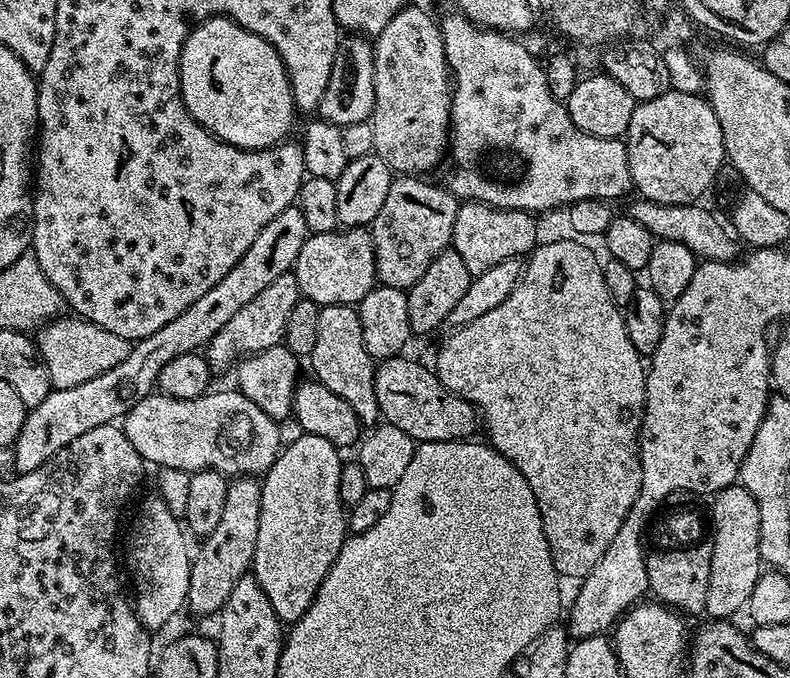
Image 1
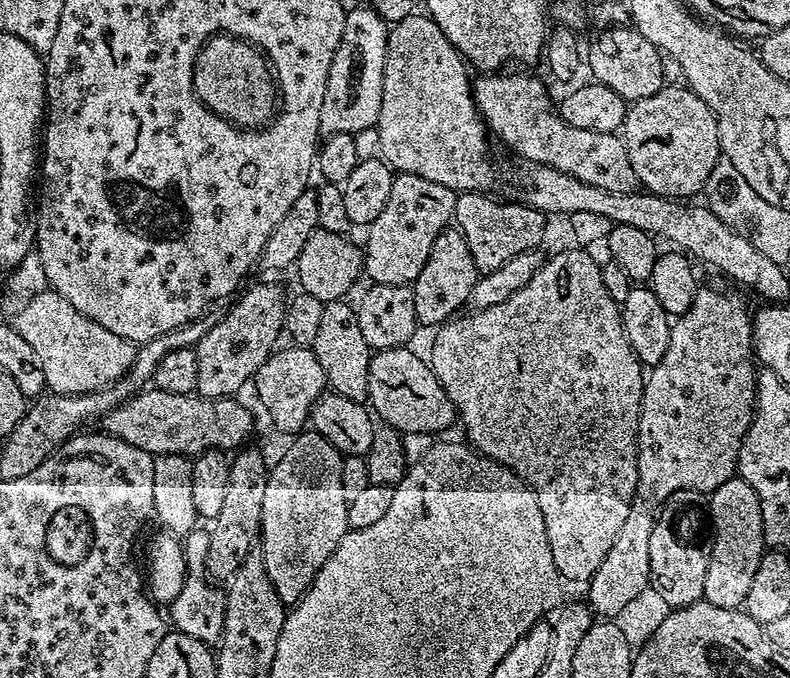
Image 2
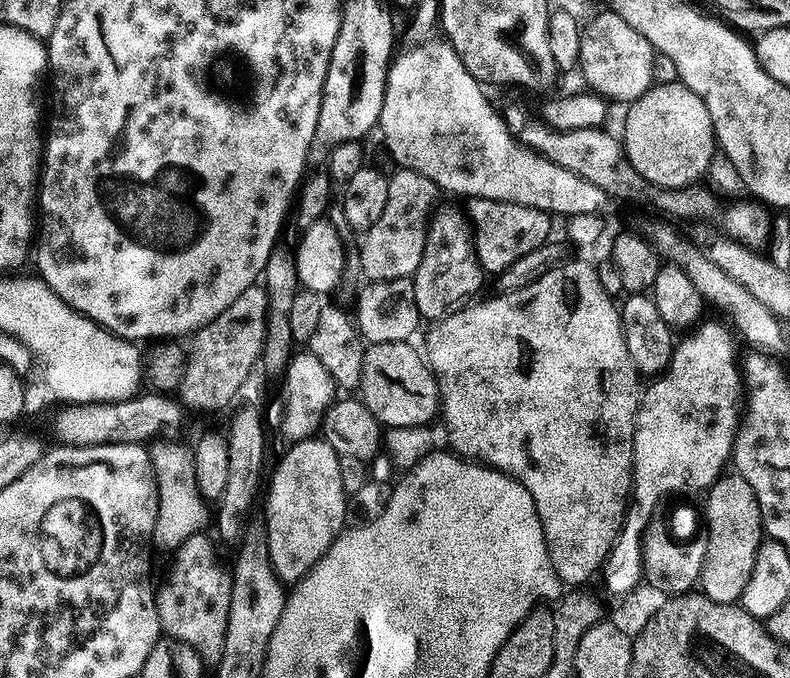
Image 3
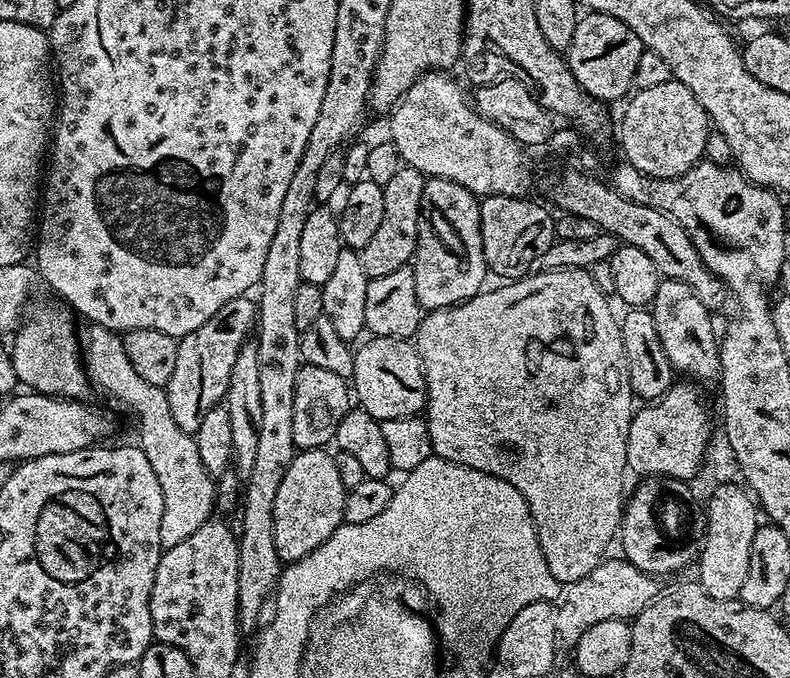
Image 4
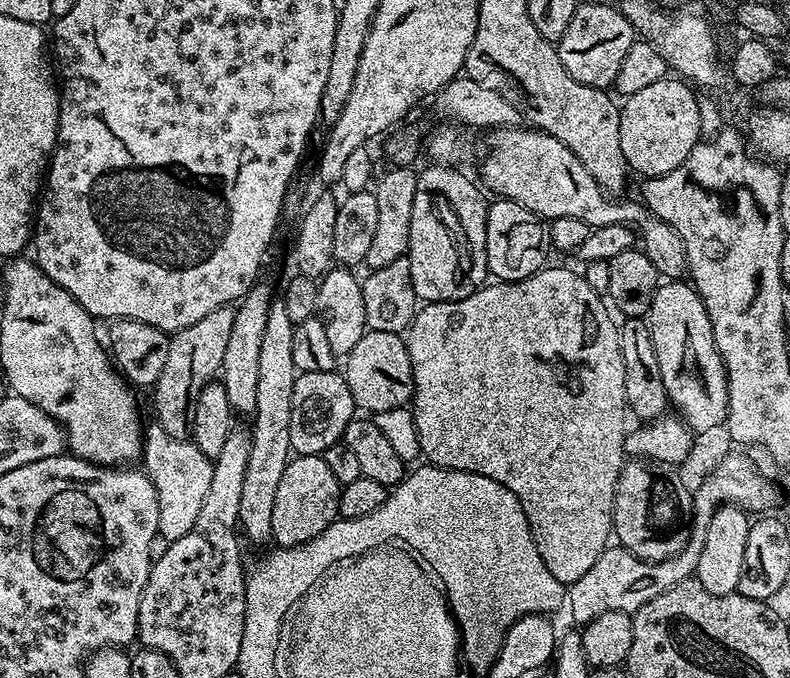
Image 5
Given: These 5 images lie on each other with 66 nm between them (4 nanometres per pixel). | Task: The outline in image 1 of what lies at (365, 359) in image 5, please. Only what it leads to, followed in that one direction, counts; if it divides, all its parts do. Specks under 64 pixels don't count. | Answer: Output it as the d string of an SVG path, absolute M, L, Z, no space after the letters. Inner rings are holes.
M407 355L392 356L381 360L376 366L375 390L378 394L381 417L399 430L404 430L415 442L425 440L463 440L471 437L472 431L478 428L478 412L472 403L454 394L445 384L441 384L431 367L423 368L416 360L407 360Z

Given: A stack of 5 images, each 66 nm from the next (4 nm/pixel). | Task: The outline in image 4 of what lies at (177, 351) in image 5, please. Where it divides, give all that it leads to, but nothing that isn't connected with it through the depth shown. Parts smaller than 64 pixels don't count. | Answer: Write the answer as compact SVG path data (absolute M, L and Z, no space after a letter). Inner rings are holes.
M243 295L226 302L210 322L202 322L198 330L190 330L190 334L179 337L178 358L166 391L170 415L181 434L195 434L202 418L228 395L230 370L234 370L238 350L242 350L256 326L258 304L255 299L248 299L252 298Z

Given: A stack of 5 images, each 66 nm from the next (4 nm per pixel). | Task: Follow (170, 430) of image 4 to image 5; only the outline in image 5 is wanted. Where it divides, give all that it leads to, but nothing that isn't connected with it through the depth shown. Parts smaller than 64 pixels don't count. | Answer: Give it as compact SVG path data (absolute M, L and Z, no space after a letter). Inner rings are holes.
M157 422L145 427L144 447L142 449L142 468L148 473L150 482L154 482L158 494L159 530L165 541L171 542L182 537L194 526L198 513L202 510L203 499L210 490L213 474L212 460L198 450L192 441L177 441L166 434L166 430Z

